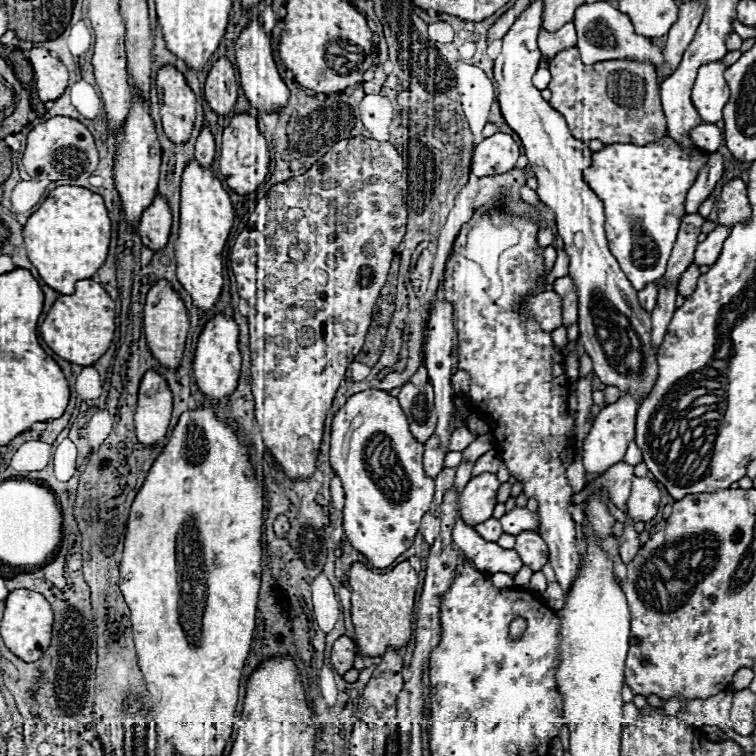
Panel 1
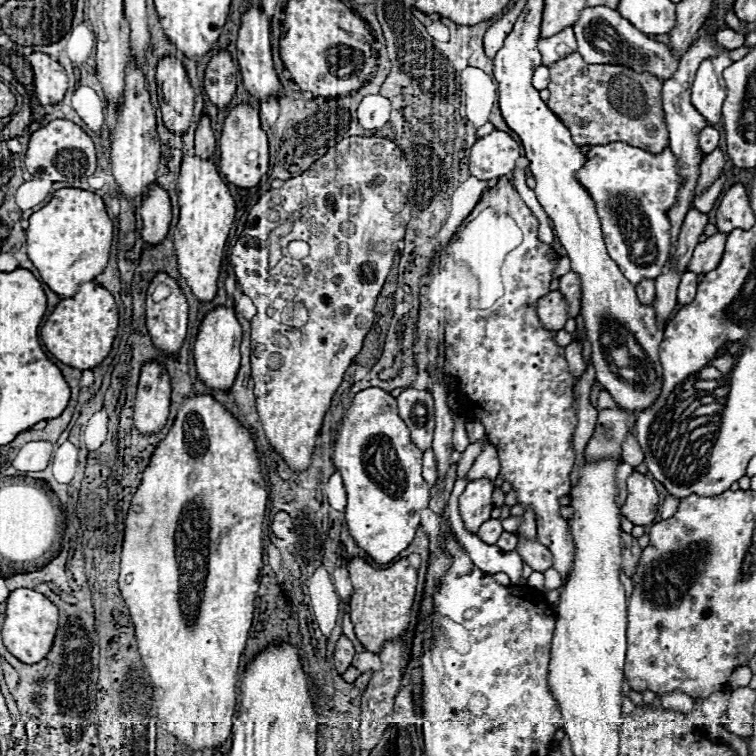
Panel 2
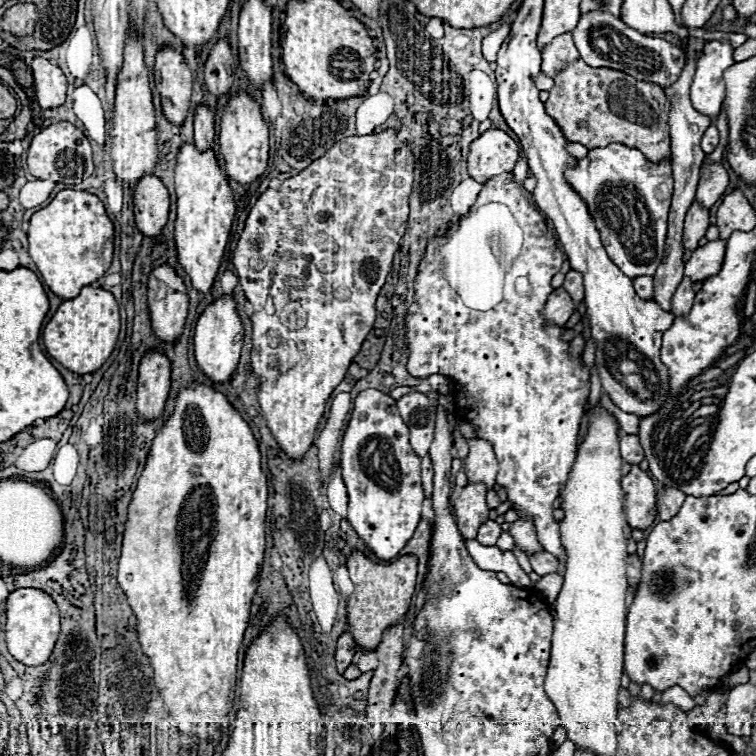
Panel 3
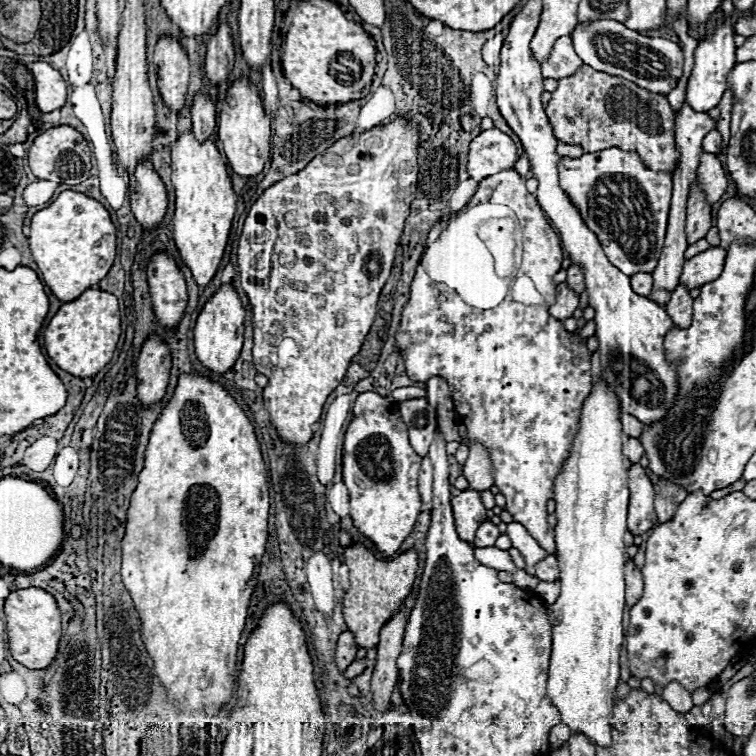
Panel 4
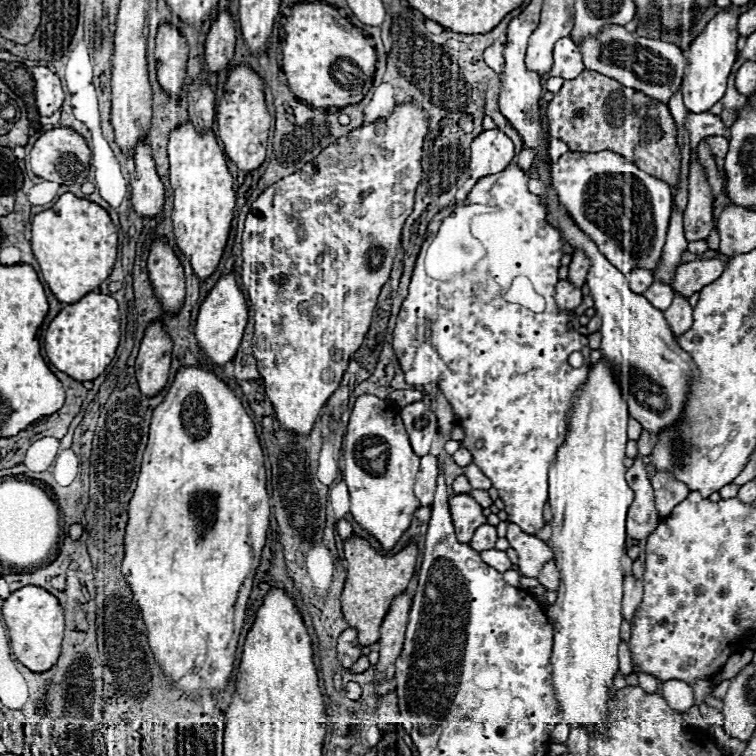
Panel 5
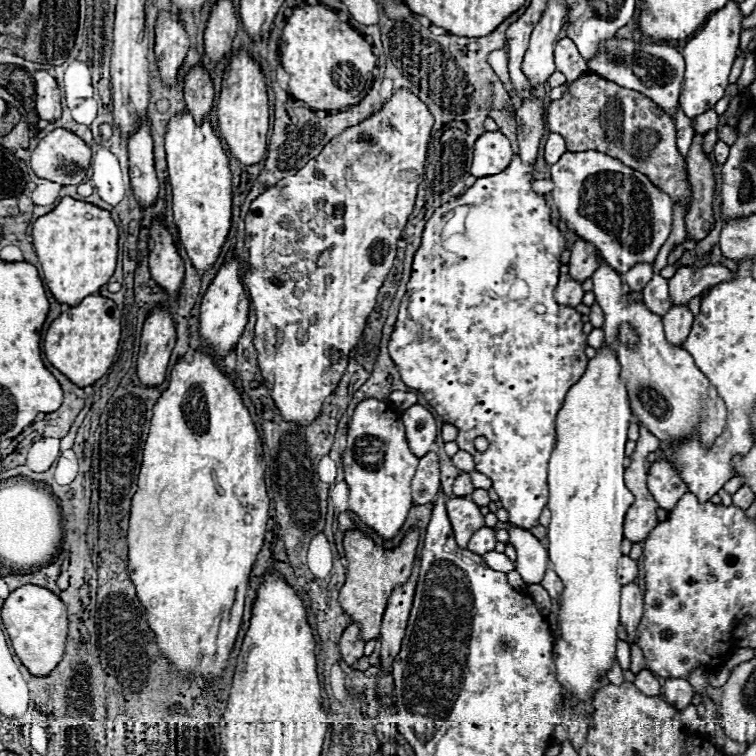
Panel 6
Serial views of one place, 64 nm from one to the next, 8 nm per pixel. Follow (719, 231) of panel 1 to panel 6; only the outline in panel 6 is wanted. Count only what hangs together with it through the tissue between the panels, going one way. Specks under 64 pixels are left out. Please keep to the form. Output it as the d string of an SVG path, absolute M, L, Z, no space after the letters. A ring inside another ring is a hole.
M690 266L680 268L668 280L668 294L672 306L688 306L688 302L700 296L708 286L718 282L732 282L734 274L724 266L702 266L692 270Z

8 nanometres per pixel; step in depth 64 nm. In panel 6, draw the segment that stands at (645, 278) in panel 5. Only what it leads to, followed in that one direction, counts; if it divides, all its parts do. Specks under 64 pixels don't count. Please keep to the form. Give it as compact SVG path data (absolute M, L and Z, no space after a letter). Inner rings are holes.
M636 264L632 266L626 274L624 274L624 282L634 290L634 292L640 292L652 278L654 274L654 268L652 264Z

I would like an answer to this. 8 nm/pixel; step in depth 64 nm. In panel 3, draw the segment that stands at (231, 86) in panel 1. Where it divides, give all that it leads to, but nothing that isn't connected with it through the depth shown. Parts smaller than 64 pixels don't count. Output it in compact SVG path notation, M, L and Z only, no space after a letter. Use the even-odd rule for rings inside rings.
M220 38L210 54L208 60L204 64L204 80L206 80L206 88L210 94L214 94L216 98L220 98L222 94L230 92L232 80L234 80L234 58L232 58L232 50L226 38Z

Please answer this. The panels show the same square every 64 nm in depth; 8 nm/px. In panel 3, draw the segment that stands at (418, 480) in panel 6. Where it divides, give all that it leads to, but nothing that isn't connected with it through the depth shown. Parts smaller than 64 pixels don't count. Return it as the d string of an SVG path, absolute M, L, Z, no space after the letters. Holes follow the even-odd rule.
M428 456L422 458L422 488L424 488L424 496L430 498L432 496L432 464Z

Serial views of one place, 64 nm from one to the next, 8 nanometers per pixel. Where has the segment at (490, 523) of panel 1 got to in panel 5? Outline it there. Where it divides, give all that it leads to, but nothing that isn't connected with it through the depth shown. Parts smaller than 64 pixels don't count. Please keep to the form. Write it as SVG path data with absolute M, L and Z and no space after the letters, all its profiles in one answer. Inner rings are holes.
M482 524L476 532L474 532L474 538L470 540L470 546L474 550L490 550L490 546L494 546L498 540L496 536L496 528L490 526L490 524Z

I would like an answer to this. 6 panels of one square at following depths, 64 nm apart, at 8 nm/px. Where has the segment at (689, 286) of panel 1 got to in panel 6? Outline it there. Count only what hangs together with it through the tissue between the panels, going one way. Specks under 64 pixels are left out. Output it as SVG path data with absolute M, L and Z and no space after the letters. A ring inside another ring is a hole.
M672 306L662 318L666 340L672 346L682 346L692 328L692 312L686 306Z

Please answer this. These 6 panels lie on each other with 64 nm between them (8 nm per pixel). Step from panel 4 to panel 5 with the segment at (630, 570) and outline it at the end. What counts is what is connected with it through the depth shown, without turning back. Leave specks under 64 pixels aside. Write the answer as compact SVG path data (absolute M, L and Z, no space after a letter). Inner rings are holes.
M634 576L624 578L624 598L622 598L622 616L624 620L632 622L634 614L638 612L642 602L642 580L636 580Z

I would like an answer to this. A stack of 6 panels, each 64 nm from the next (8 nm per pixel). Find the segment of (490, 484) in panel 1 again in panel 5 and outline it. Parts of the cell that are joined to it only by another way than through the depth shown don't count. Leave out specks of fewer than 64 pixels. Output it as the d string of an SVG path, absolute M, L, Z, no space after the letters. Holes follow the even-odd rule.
M456 494L450 498L450 514L456 526L458 542L470 542L474 530L486 524L486 516L482 514L482 506L472 498L472 494Z

